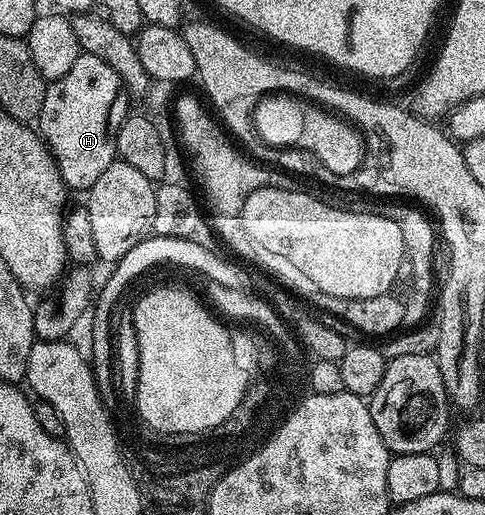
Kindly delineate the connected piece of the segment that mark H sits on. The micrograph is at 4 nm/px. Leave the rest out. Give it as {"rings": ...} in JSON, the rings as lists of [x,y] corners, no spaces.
{"rings":[[[79,52],[68,75],[47,84],[36,129],[50,148],[67,190],[89,191],[118,157],[116,135],[128,116],[126,97],[120,75],[91,53]]]}

